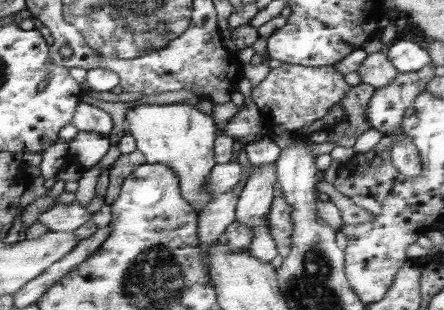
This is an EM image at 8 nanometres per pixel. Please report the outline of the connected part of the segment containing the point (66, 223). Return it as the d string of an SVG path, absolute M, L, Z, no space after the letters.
M76 202L71 205L53 205L39 216L37 222L47 226L51 232L65 233L79 229L91 217L92 213Z

